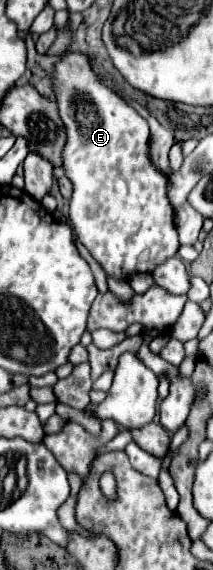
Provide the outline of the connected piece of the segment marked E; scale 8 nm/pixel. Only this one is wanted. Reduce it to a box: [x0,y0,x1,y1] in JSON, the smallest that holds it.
[54,52,178,280]

